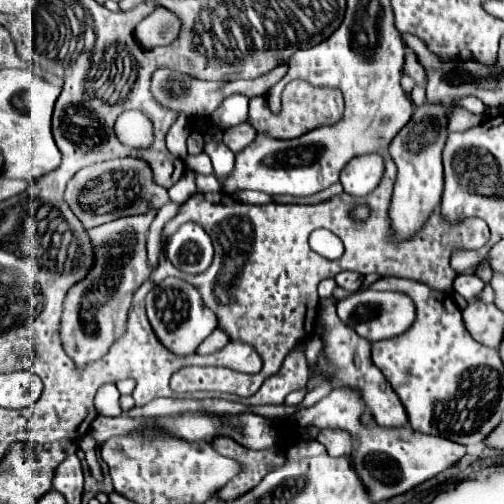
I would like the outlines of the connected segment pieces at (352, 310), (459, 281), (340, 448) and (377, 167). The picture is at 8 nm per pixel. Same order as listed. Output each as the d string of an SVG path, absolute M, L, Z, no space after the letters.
M364 291L344 301L338 301L338 317L348 327L352 327L360 337L368 341L378 341L378 339L390 339L404 333L404 329L408 329L408 325L412 325L414 321L414 305L412 299L404 293Z
M462 273L454 279L454 291L460 293L466 301L474 301L474 297L482 291L482 287L484 283L472 273Z
M320 429L318 437L316 437L332 457L340 457L340 455L348 455L352 451L352 437L348 431L342 429Z
M376 153L352 159L344 173L340 173L340 183L344 185L346 193L356 197L364 197L380 183L384 173L384 159Z

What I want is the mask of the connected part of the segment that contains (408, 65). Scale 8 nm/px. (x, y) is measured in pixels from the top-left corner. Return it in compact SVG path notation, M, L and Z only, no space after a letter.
M406 49L406 61L404 61L404 69L402 69L404 75L410 75L418 85L420 83L426 83L426 77L424 77L424 67L416 61L416 55Z

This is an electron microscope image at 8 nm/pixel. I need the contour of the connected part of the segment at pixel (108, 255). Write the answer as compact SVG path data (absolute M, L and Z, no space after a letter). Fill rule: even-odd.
M150 209L142 215L120 217L88 229L94 247L94 263L88 275L68 289L60 321L62 347L76 365L88 365L104 357L110 345L126 331L132 295L152 273L146 257L146 235L156 213L158 209Z

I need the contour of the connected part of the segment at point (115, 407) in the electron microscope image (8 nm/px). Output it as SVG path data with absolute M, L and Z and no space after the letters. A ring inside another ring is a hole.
M108 383L108 385L102 385L96 393L96 399L94 399L94 407L100 415L120 415L122 409L120 409L120 393L116 389L114 383Z

